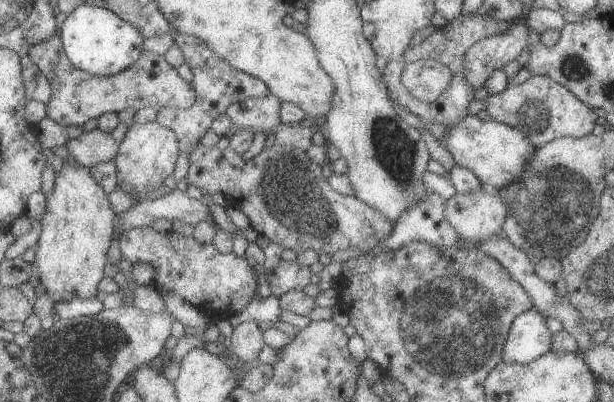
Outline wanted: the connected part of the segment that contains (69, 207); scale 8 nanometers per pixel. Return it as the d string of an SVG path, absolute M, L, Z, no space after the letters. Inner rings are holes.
M63 160L63 165L59 174L56 175L55 184L50 193L46 196L46 210L44 214L40 218L40 222L42 225L42 232L40 233L40 238L38 240L38 244L36 248L36 259L33 263L38 267L38 275L40 277L40 281L43 282L43 285L47 287L47 293L53 296L55 302L60 301L71 301L73 298L81 298L84 300L85 298L95 298L98 297L98 283L104 278L103 275L103 267L107 265L107 251L109 251L109 247L111 247L111 239L113 239L112 235L114 233L114 229L116 227L116 213L113 211L111 202L108 200L109 192L103 190L103 185L97 182L97 179L91 175L91 171L85 165L80 164L77 161L69 161Z

